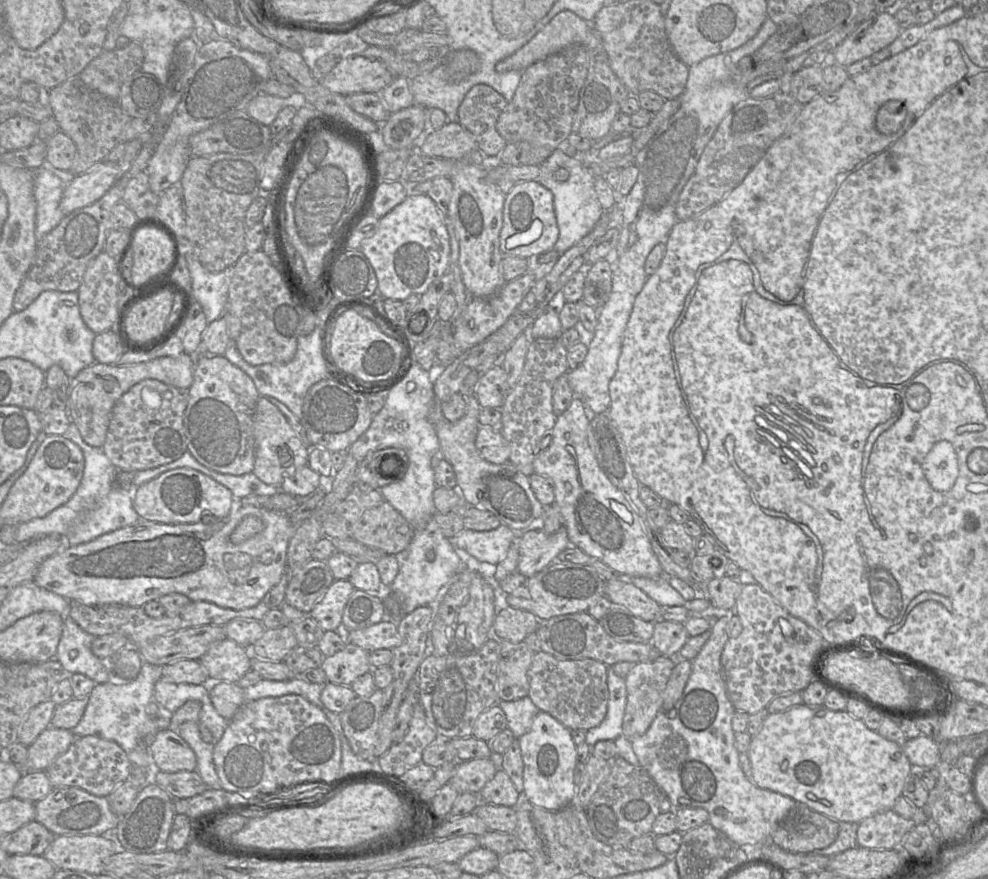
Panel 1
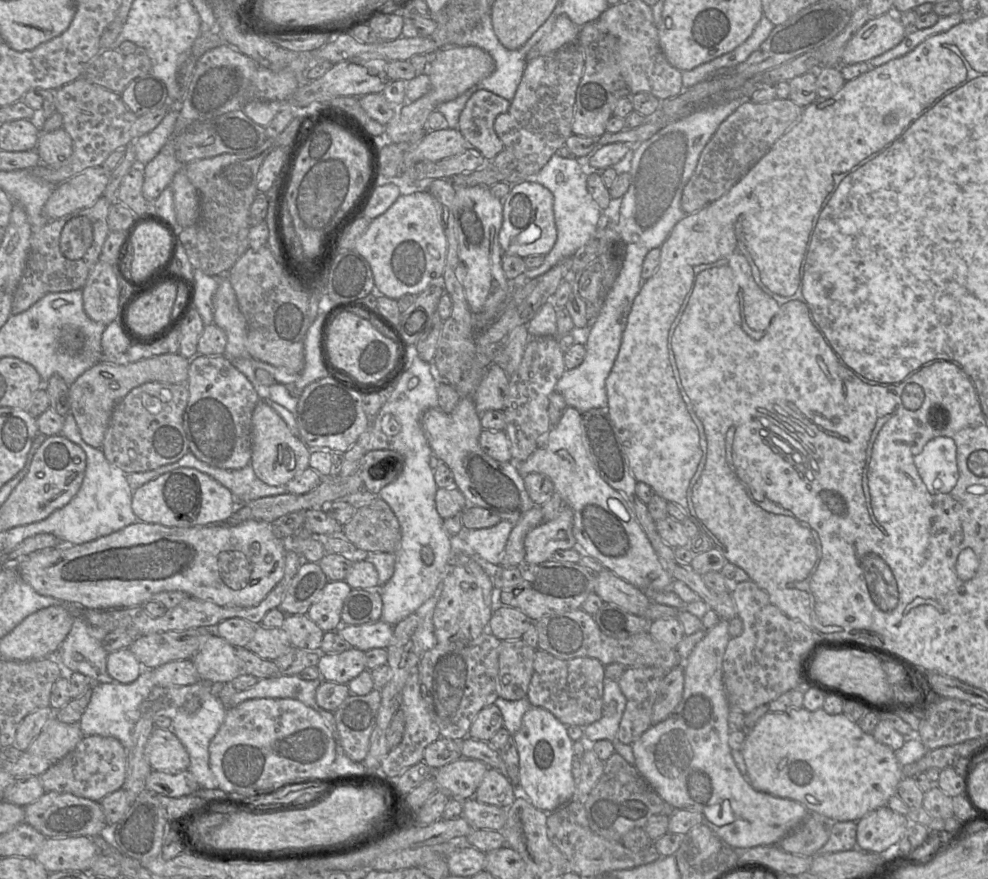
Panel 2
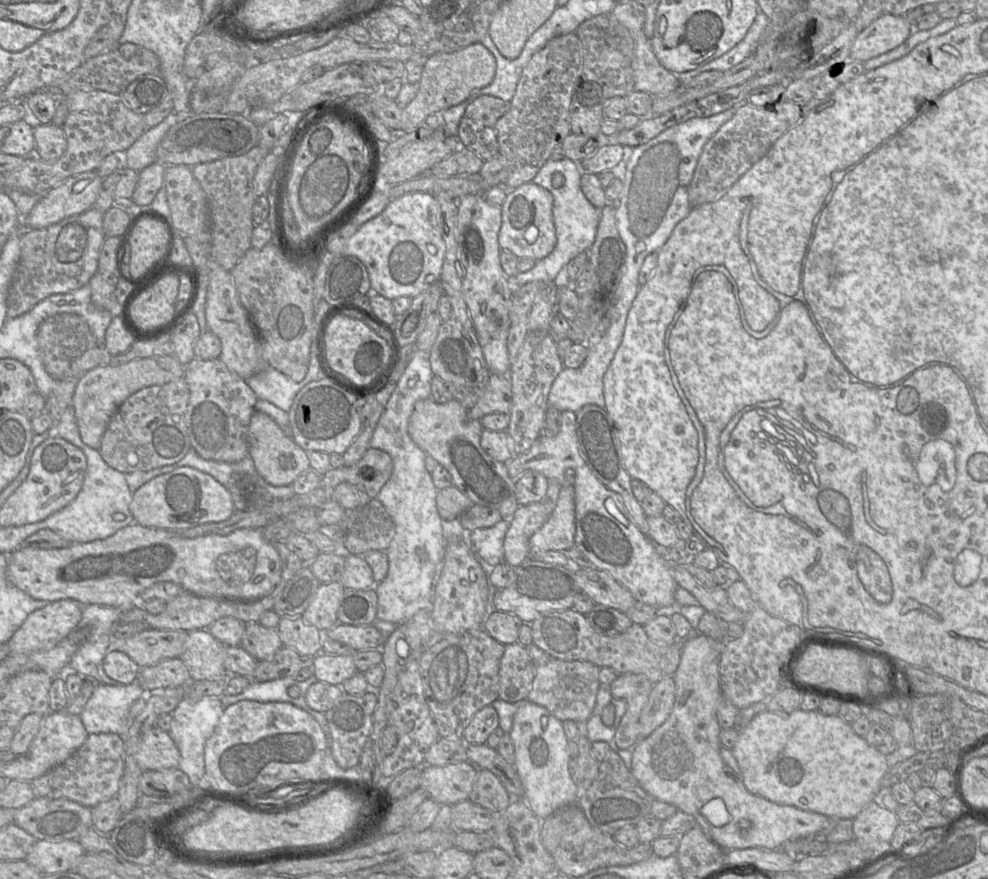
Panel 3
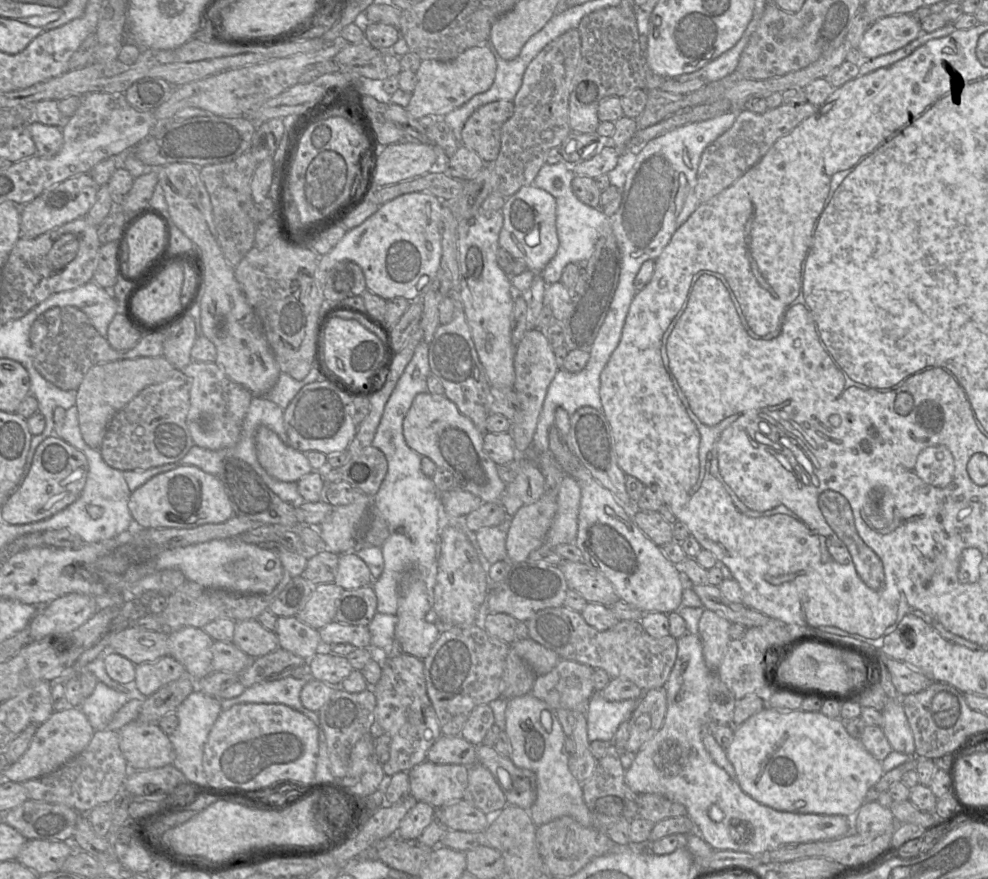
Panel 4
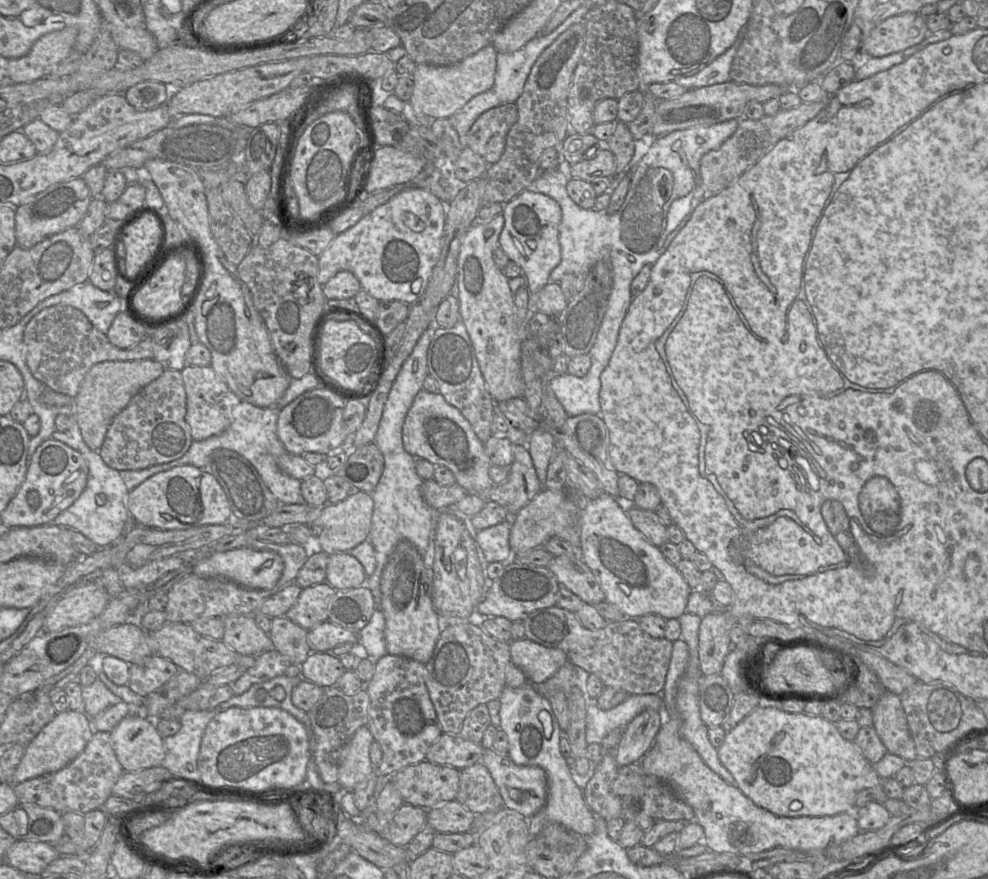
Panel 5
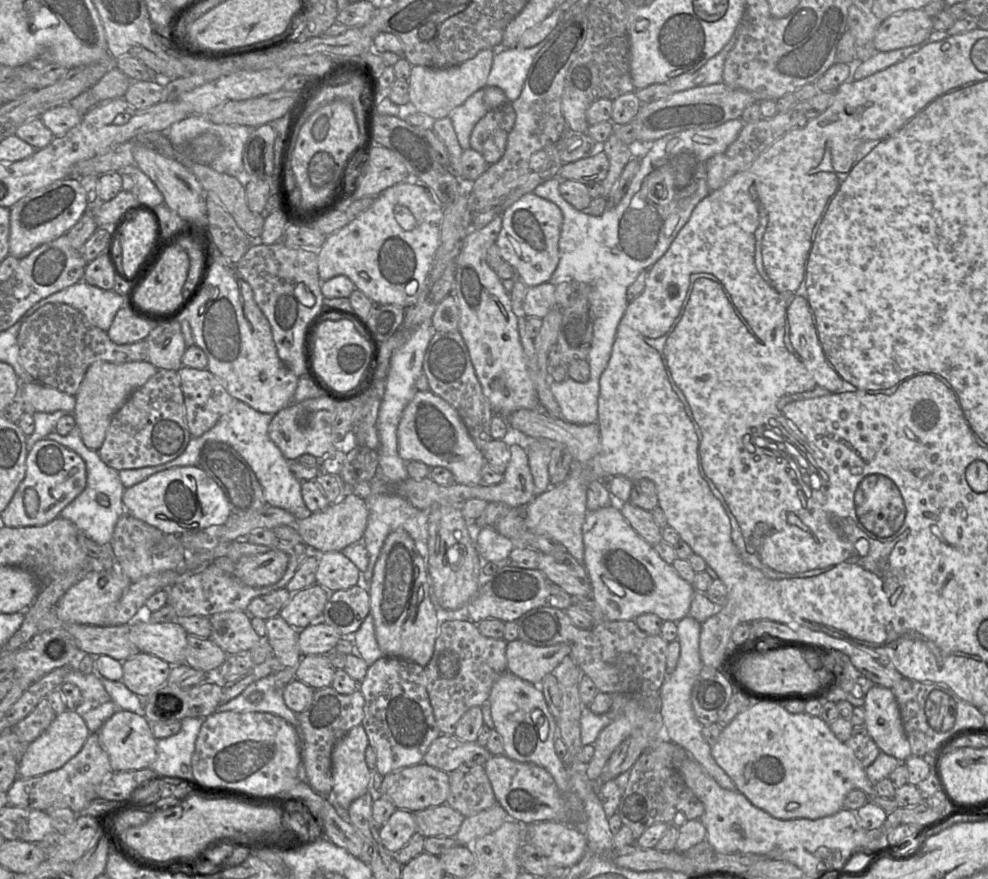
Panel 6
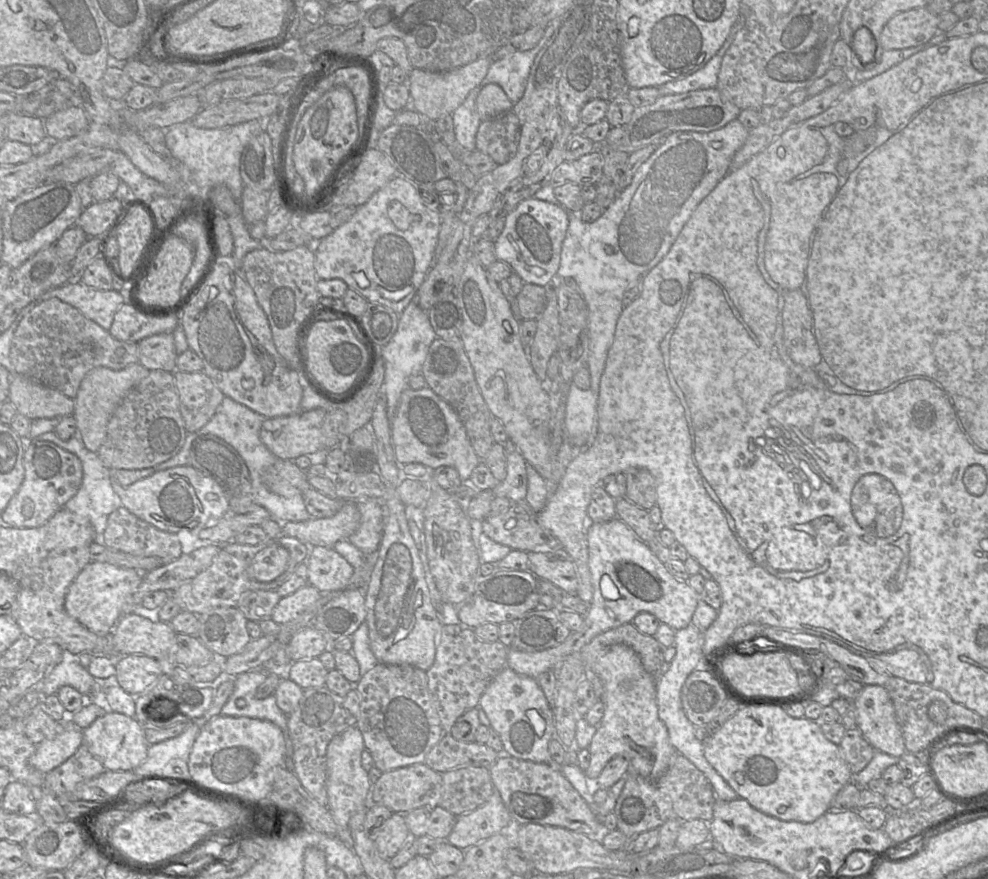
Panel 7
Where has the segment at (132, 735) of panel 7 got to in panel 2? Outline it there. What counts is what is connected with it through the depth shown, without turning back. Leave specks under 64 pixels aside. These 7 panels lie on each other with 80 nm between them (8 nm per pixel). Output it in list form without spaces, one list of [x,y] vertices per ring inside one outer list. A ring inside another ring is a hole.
[[[170,728],[153,729],[146,744],[146,755],[156,771],[177,773],[190,765],[188,752]]]

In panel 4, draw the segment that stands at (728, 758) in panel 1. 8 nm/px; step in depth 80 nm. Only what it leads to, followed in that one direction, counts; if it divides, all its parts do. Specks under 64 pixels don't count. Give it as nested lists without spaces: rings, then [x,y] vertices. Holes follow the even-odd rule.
[[[686,633],[682,637],[677,639],[677,658],[673,669],[669,675],[669,678],[663,686],[667,694],[667,711],[664,719],[664,723],[659,732],[648,741],[635,755],[631,767],[625,772],[625,781],[627,785],[637,794],[652,793],[666,797],[667,799],[682,804],[687,809],[687,815],[695,824],[695,831],[698,832],[701,837],[714,849],[714,850],[732,850],[747,852],[750,854],[762,854],[765,851],[772,851],[782,845],[808,843],[824,840],[832,840],[841,838],[851,832],[850,821],[847,816],[844,815],[819,815],[819,814],[803,814],[778,811],[766,805],[763,805],[749,795],[747,795],[739,786],[738,782],[734,781],[729,774],[720,766],[718,766],[710,754],[706,750],[703,744],[704,729],[709,727],[710,729],[710,699],[709,688],[714,680],[714,671],[711,671],[704,660],[702,642],[698,634]]]

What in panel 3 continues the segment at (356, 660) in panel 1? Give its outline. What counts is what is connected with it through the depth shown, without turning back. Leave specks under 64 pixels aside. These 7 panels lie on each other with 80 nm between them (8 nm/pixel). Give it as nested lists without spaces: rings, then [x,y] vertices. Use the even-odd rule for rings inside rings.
[[[323,651],[314,656],[313,668],[318,681],[334,685],[342,685],[357,672],[353,655],[331,655]]]

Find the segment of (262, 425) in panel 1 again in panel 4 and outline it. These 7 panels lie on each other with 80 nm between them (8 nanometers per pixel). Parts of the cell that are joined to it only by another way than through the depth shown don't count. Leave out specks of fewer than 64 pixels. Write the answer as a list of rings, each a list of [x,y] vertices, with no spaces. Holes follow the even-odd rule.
[[[260,426],[255,434],[256,454],[260,465],[273,478],[284,482],[297,482],[312,472],[306,457],[266,426]]]

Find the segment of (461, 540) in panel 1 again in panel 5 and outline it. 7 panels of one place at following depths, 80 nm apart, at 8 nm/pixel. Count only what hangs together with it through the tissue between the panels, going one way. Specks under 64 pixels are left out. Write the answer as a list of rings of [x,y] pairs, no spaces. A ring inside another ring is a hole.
[[[511,518],[477,532],[477,542],[488,563],[506,563],[512,558],[509,545]]]

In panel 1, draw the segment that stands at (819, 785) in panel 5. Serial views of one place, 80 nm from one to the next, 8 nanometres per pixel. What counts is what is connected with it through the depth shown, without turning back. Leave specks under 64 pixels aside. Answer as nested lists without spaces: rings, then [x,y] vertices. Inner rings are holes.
[[[802,703],[769,714],[759,733],[752,738],[747,754],[755,784],[759,788],[791,797],[837,822],[859,823],[877,813],[893,809],[896,799],[902,796],[907,778],[914,771],[903,748],[896,742],[870,730],[863,719],[853,717],[846,710],[833,711],[824,704],[808,706]]]

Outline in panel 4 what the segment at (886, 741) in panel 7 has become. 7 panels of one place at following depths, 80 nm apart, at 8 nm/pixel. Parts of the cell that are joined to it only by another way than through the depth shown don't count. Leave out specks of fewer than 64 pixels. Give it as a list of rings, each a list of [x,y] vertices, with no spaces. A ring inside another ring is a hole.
[[[889,698],[881,711],[883,715],[883,732],[894,751],[916,756],[914,737],[904,712],[901,698]]]

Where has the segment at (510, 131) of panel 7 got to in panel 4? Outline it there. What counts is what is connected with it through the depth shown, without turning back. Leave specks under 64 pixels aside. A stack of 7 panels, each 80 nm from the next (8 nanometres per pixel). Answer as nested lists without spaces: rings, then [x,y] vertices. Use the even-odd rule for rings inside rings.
[[[498,100],[477,108],[466,120],[462,145],[475,151],[484,163],[493,163],[501,145],[501,127],[514,113],[512,101]]]

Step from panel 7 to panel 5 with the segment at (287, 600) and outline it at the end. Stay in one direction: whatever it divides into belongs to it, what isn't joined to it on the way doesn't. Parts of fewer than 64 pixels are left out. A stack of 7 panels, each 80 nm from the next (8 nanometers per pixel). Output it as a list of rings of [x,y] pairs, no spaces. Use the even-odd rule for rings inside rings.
[[[327,582],[303,588],[285,617],[309,631],[316,625],[328,621],[329,605],[335,592],[336,589]]]

